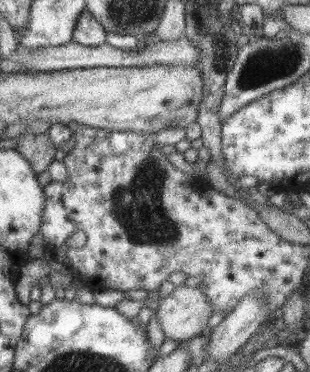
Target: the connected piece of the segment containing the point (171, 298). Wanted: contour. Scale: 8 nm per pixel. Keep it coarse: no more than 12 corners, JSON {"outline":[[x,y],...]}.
{"outline":[[174,287],[153,313],[164,337],[200,335],[213,313],[204,287]]}

